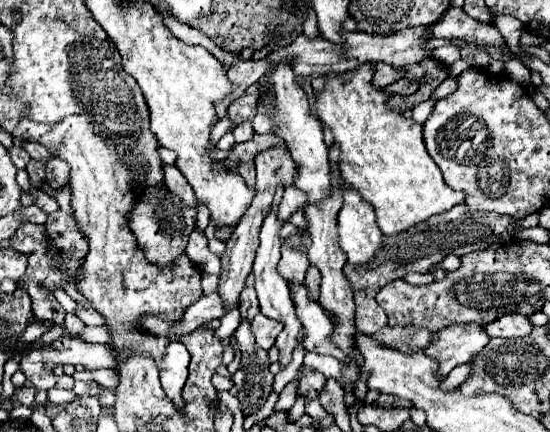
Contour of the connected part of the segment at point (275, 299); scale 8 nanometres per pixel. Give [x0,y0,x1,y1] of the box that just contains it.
[253,187,301,367]

